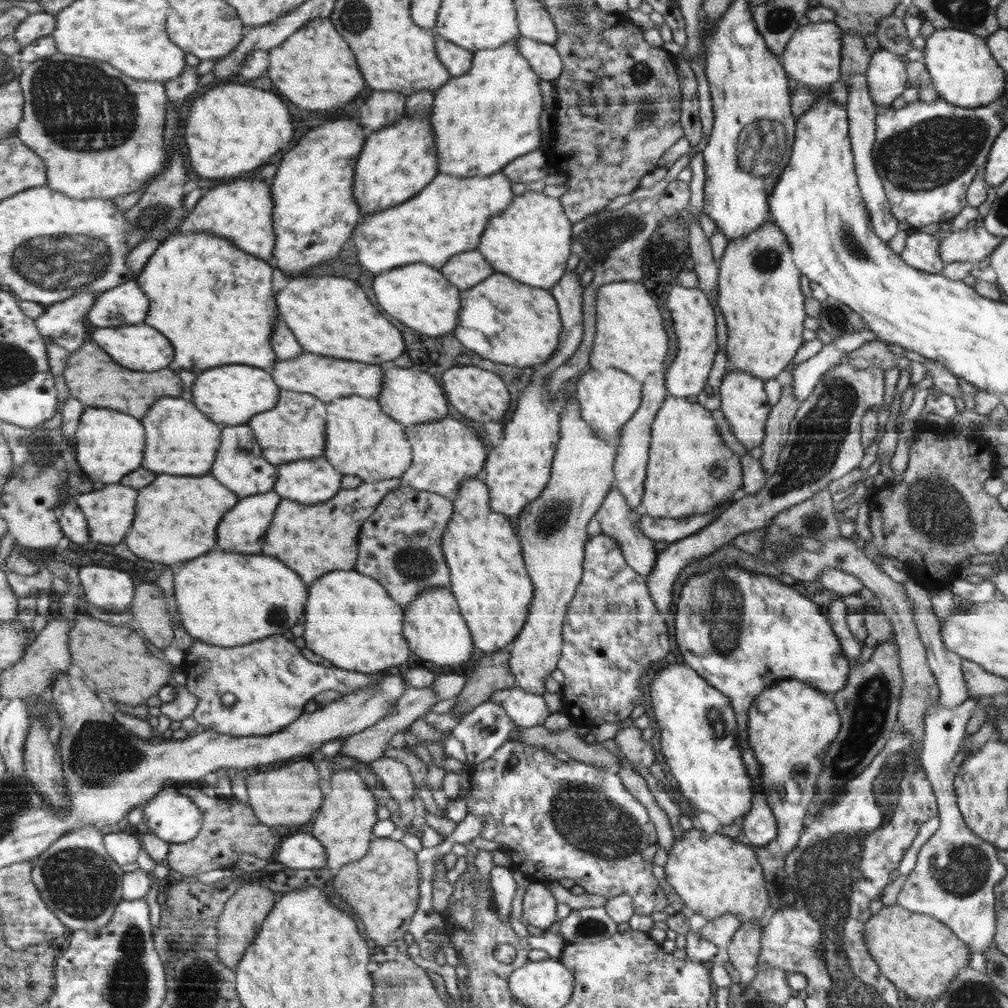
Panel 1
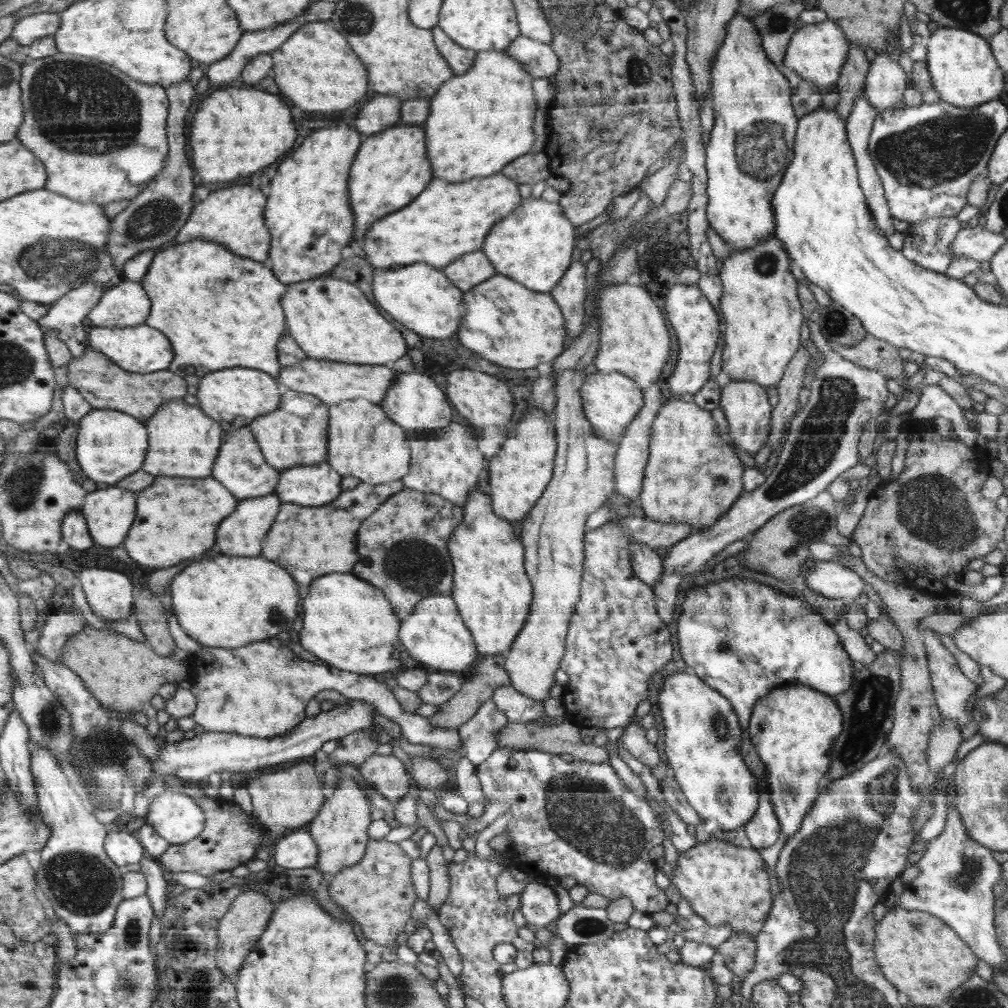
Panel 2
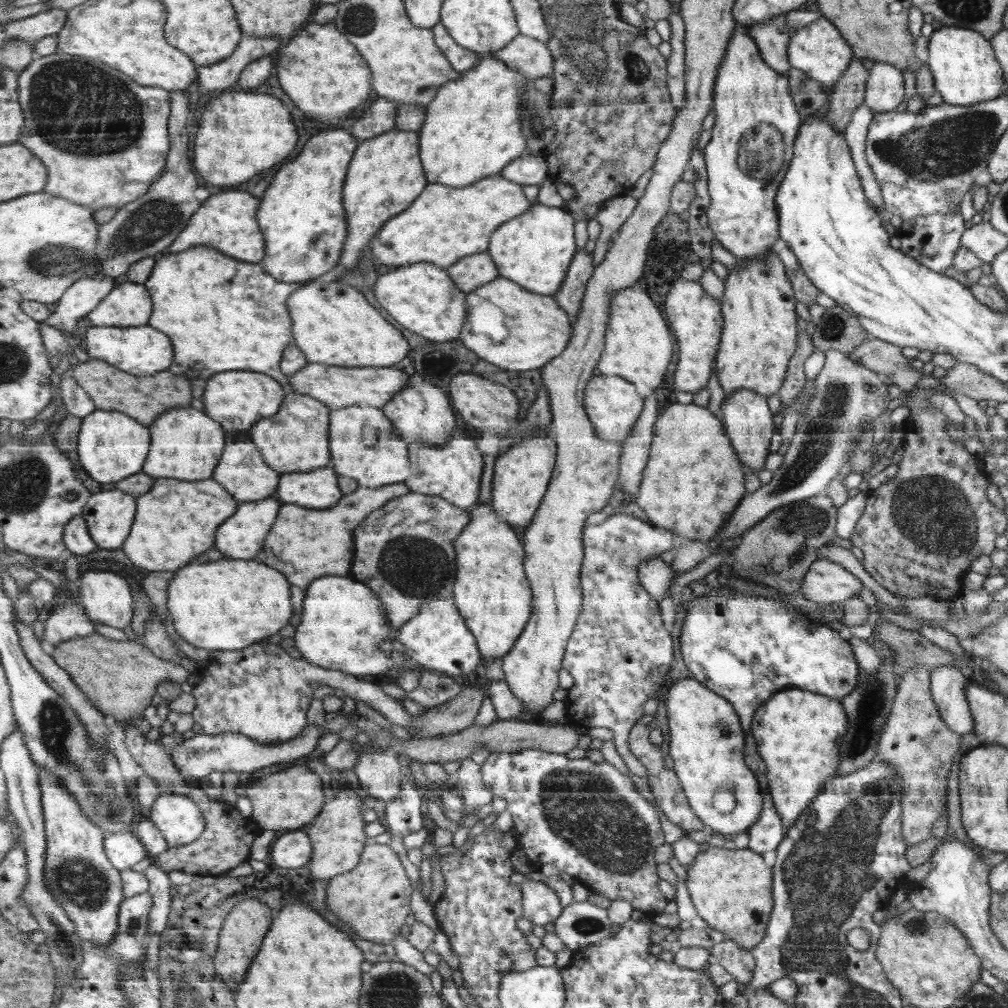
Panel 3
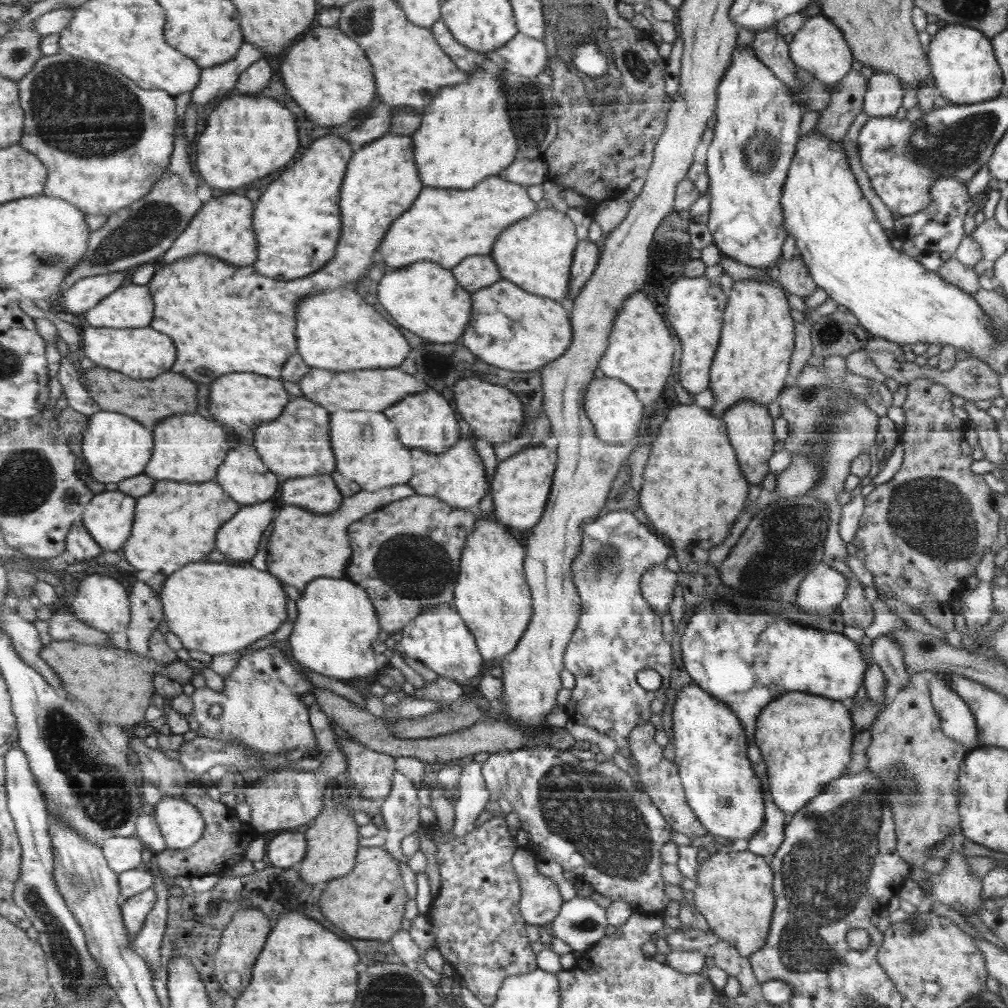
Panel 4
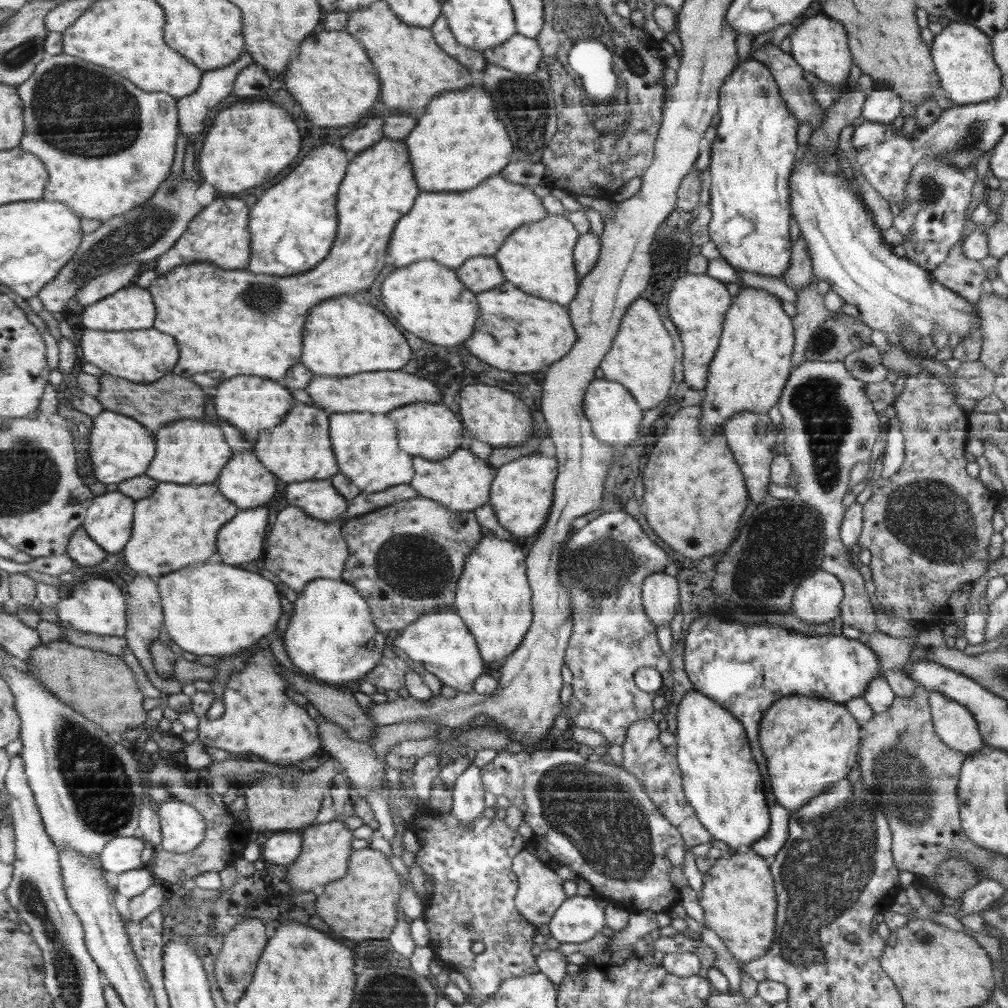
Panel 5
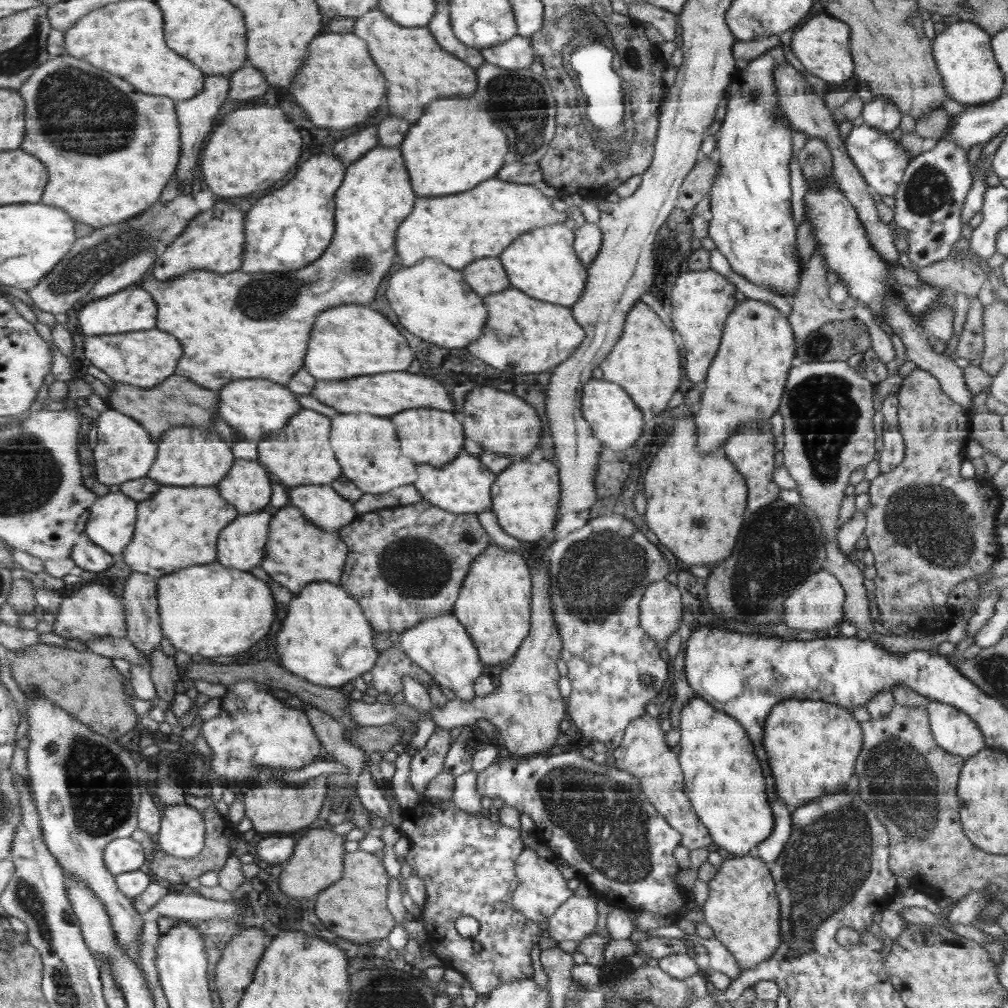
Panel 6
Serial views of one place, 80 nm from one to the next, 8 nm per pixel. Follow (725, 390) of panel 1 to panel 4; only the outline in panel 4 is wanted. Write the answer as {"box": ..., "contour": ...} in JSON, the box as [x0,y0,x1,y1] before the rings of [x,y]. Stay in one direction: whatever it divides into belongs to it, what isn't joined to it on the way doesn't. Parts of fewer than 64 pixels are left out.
{"box":[721,400,774,486],"contour":[[[743,400],[729,408],[721,419],[727,421],[728,437],[739,456],[739,468],[752,485],[762,486],[764,477],[768,475],[768,460],[774,452],[774,420],[769,408],[755,400]]]}

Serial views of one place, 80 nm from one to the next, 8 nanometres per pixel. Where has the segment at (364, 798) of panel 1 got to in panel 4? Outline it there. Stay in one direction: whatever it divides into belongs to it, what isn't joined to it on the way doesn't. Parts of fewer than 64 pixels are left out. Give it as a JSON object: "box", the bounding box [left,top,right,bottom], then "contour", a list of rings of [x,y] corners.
{"box":[294,802,358,884],"contour":[[[341,802],[331,804],[334,813],[329,815],[321,812],[318,819],[306,830],[307,854],[302,862],[295,864],[294,870],[298,871],[302,882],[306,884],[320,884],[335,878],[347,875],[354,867],[358,850],[358,824],[348,816],[348,807]]]}

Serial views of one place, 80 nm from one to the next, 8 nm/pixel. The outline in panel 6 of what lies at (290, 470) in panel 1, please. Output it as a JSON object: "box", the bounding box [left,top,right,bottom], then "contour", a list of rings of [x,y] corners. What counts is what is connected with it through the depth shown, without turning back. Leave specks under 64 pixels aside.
{"box":[290,485,358,532],"contour":[[[304,485],[290,488],[290,504],[304,508],[304,516],[328,532],[347,527],[358,518],[354,505],[343,496],[338,496],[330,486]]]}

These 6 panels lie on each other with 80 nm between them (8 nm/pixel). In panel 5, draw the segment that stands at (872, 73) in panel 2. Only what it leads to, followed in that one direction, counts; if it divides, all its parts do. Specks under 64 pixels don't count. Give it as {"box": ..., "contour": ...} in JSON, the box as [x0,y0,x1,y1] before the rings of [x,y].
{"box":[861,82,903,124],"contour":[[[874,82],[872,93],[866,96],[861,112],[866,121],[892,124],[900,115],[903,105],[900,95],[884,86],[886,84]]]}

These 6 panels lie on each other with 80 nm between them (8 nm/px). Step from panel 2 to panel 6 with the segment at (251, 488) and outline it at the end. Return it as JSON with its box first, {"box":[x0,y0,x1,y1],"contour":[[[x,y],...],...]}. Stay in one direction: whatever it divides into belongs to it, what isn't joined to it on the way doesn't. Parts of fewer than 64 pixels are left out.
{"box":[220,459,272,514],"contour":[[[237,459],[230,476],[220,484],[220,490],[242,514],[250,514],[270,504],[272,482],[258,461]]]}

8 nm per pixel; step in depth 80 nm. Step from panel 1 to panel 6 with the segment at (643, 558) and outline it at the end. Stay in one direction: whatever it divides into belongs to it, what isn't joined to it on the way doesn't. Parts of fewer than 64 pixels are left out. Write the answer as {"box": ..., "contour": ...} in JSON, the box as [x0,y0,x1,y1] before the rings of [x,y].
{"box":[641,579,683,648],"contour":[[[667,579],[658,580],[647,589],[641,607],[642,627],[650,637],[659,640],[660,648],[665,648],[683,615],[680,590]]]}

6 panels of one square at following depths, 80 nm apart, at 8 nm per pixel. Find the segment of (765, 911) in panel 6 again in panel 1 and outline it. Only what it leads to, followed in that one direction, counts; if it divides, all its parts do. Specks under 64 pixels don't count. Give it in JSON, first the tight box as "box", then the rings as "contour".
{"box":[664,828,770,924],"contour":[[[695,828],[683,830],[683,836],[675,841],[668,854],[664,872],[688,913],[699,913],[707,921],[730,914],[740,917],[743,924],[760,922],[770,904],[763,868],[754,850],[726,835],[706,835]]]}

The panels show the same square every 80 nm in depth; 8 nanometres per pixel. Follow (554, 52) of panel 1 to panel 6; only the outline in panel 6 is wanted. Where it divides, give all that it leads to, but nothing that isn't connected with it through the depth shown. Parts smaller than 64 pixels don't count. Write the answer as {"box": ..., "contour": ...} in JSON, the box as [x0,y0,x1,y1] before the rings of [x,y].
{"box":[481,36,537,70],"contour":[[[516,36],[496,46],[481,49],[483,58],[490,64],[512,70],[531,68],[537,57],[534,57],[534,41],[528,37]]]}

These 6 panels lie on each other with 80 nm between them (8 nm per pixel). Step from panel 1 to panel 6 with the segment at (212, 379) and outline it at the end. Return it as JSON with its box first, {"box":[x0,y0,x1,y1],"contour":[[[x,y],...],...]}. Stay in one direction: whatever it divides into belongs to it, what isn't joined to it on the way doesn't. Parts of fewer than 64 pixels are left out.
{"box":[220,378,300,441],"contour":[[[269,378],[235,380],[222,390],[220,415],[239,436],[250,441],[262,441],[271,431],[279,431],[300,409],[300,404],[291,389],[284,388],[275,381],[270,382]]]}

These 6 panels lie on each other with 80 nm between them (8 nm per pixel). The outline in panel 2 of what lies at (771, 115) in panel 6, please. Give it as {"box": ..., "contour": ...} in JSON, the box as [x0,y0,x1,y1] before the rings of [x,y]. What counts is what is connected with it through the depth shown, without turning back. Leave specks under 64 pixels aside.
{"box":[705,13,799,251],"contour":[[[736,13],[727,27],[727,37],[720,45],[711,66],[710,96],[715,112],[715,125],[705,147],[707,170],[707,219],[717,236],[730,251],[754,248],[775,232],[774,196],[783,182],[785,170],[795,154],[795,135],[799,117],[790,104],[788,80],[776,70],[767,56],[763,39],[755,22]]]}

